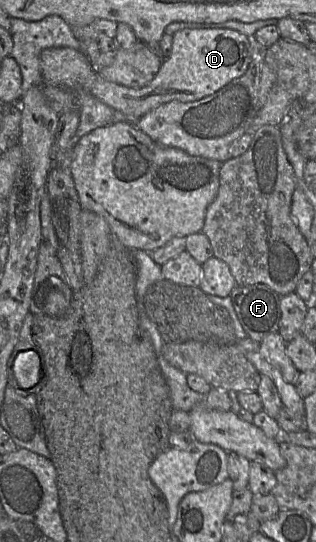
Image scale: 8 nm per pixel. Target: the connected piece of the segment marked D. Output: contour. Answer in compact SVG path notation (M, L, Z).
M184 28L172 35L172 50L165 58L153 80L145 87L134 89L105 80L94 71L87 57L79 50L70 47L44 49L39 57L40 70L45 84L64 87L70 90L84 90L114 109L117 114L129 119L139 119L162 104L171 101L194 102L209 96L235 78L241 77L248 69L251 60L249 38L228 28Z

